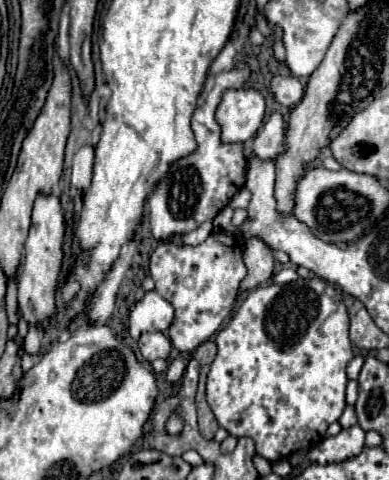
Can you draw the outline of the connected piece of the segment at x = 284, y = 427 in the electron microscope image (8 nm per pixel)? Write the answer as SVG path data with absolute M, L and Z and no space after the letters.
M311 277L311 279L297 279L289 285L277 285L277 283L269 283L263 287L257 287L253 291L249 291L249 295L243 299L243 303L233 311L231 321L219 331L217 339L217 357L211 363L211 371L207 375L207 401L211 411L215 413L219 425L223 429L227 429L229 435L233 437L249 437L255 443L255 453L263 459L267 459L269 463L277 463L287 459L289 455L301 451L301 449L311 449L321 441L321 435L325 435L327 427L331 423L335 423L343 409L345 409L345 387L347 387L347 375L345 375L345 367L347 363L353 359L353 347L349 341L349 315L347 315L347 307L343 303L343 295L339 289L335 289L333 285L329 285L327 281L319 279L319 277Z

